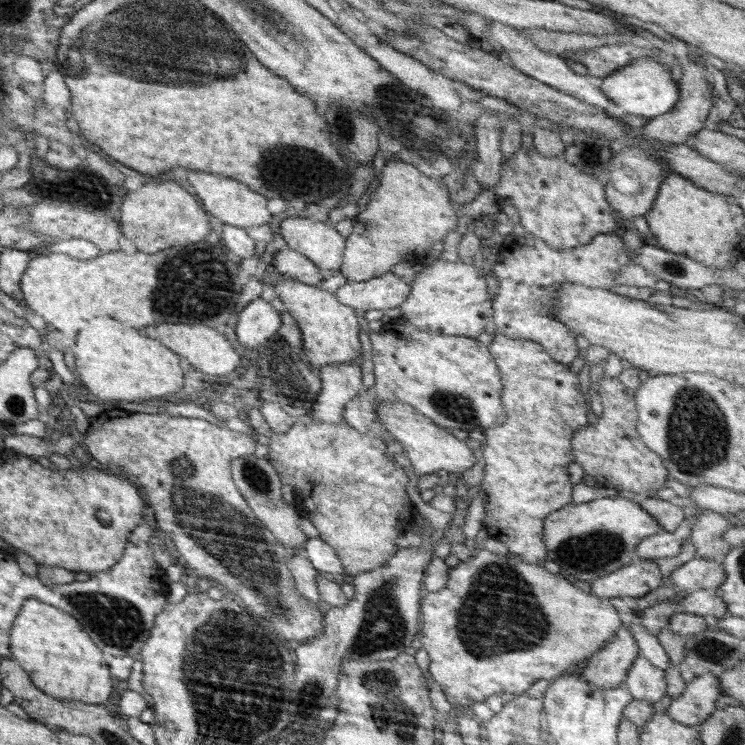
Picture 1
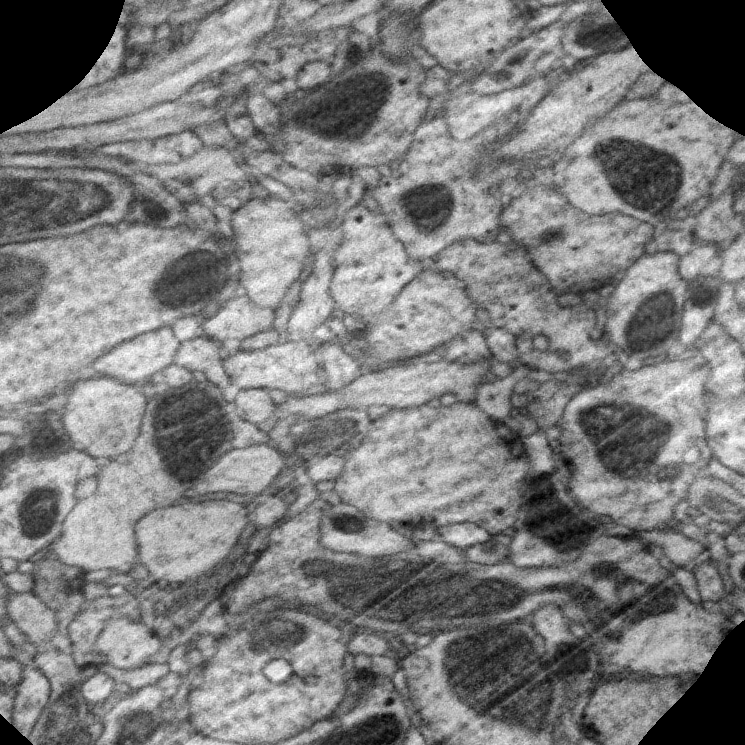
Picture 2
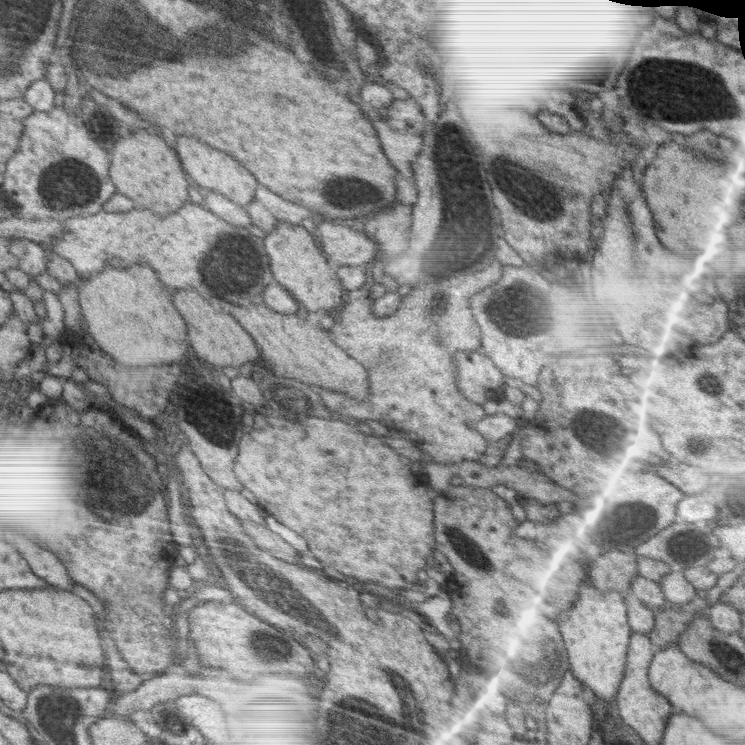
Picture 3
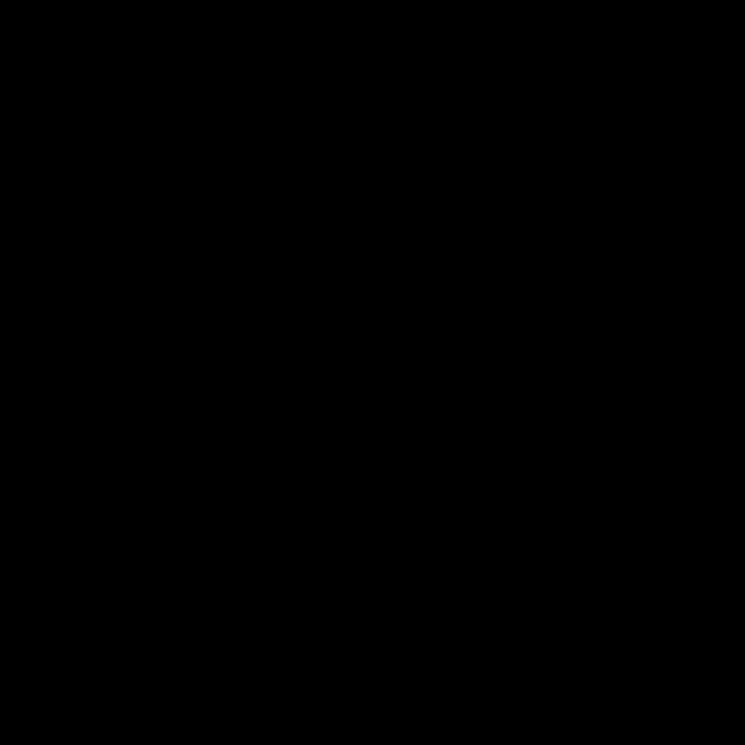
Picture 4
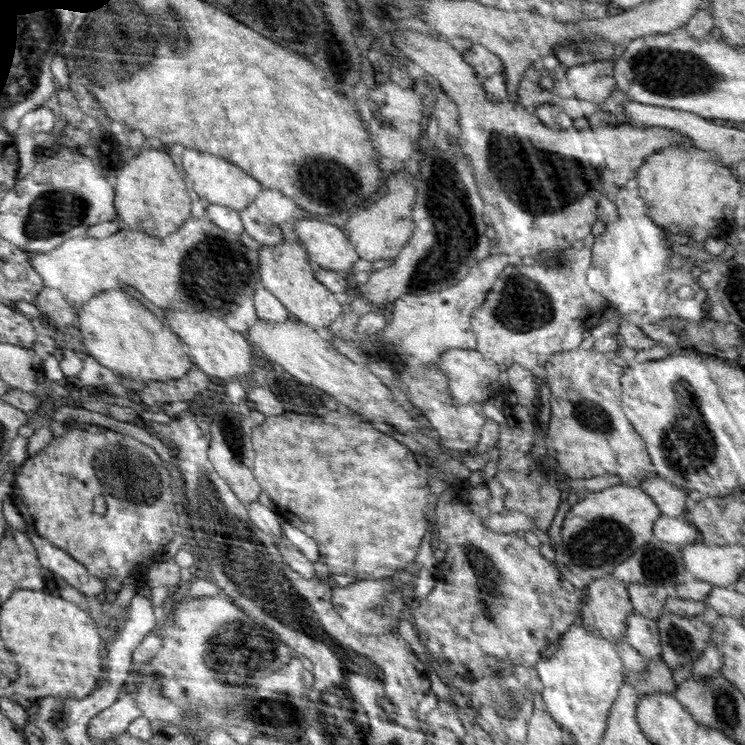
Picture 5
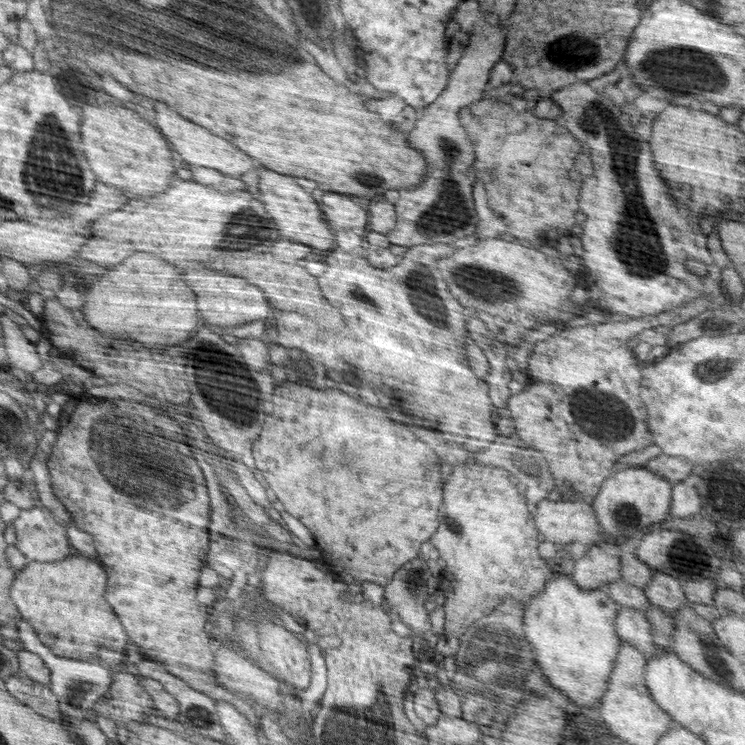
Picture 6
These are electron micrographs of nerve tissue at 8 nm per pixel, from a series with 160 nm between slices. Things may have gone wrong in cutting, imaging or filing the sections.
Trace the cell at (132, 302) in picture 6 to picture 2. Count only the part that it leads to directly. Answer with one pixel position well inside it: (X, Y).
(177, 543)

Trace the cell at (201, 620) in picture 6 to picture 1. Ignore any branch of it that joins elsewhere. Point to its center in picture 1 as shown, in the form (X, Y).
(51, 516)

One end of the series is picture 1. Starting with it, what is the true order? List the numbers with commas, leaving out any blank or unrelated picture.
1, 2, 5, 3, 6

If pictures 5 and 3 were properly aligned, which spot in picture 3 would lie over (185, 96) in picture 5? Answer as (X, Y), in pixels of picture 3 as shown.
(177, 98)

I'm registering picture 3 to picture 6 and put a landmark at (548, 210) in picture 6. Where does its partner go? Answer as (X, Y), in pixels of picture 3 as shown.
(558, 227)

